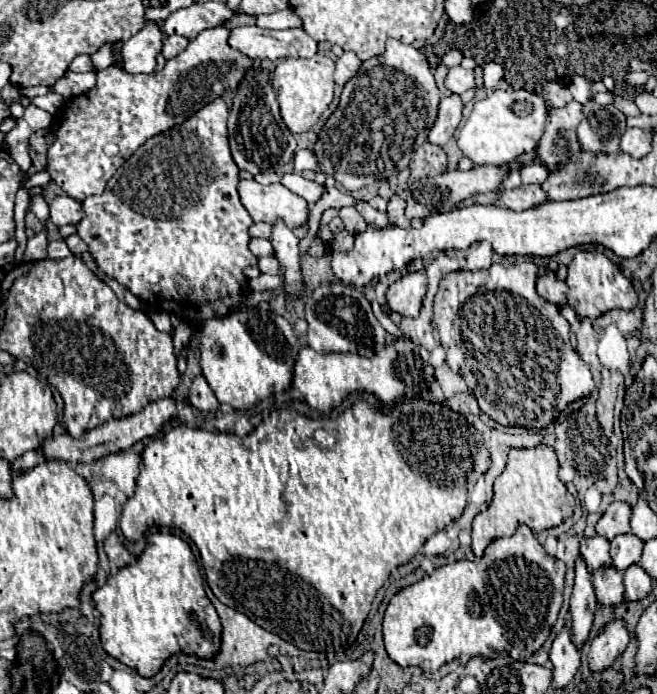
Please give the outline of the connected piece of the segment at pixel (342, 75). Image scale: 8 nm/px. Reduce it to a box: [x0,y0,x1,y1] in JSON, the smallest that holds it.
[335,51,361,85]

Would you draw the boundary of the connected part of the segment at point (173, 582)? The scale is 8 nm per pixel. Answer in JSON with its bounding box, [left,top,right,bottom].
[91,531,221,677]

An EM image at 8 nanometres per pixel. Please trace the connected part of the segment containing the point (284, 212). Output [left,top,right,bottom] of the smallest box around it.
[239,179,309,229]

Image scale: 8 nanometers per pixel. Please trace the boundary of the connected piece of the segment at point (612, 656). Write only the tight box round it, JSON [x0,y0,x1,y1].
[589,619,629,671]

